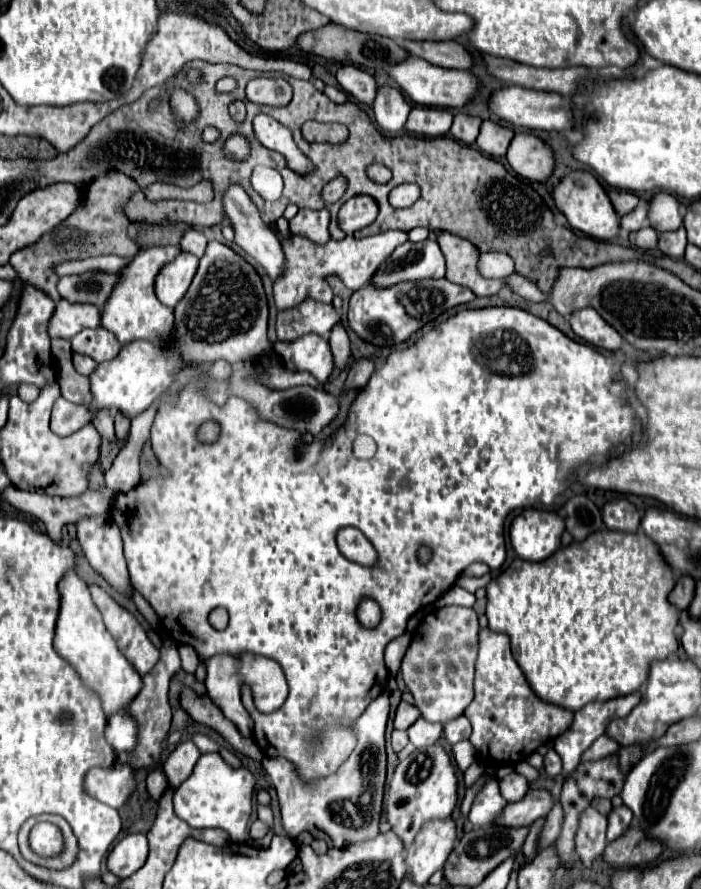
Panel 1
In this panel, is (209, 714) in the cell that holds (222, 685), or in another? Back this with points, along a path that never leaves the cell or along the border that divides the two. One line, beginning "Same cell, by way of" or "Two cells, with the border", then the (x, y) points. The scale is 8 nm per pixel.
Two cells, with the border (206, 695), (211, 698), (215, 705), (219, 706), (223, 715), (235, 724), (239, 733), (248, 738), (253, 737)

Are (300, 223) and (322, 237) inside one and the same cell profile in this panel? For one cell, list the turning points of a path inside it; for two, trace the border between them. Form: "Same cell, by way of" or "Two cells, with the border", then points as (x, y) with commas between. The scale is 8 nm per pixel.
Same cell, by way of (311, 229)

